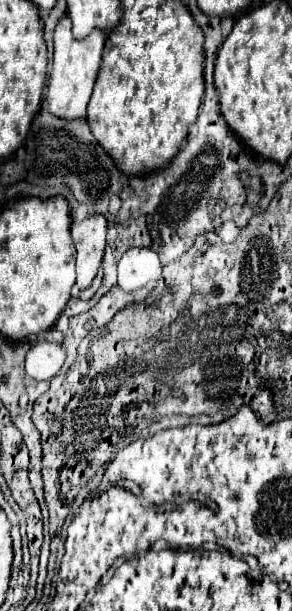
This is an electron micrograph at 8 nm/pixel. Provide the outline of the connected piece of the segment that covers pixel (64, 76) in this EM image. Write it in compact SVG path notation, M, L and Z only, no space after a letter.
M61 16L57 28L55 28L55 50L53 50L53 70L49 76L49 86L47 86L47 108L51 114L59 118L85 118L87 104L91 98L91 90L95 84L95 76L101 64L101 50L105 44L107 32L101 28L91 32L87 38L77 40L73 38L71 32L71 20L69 16Z

